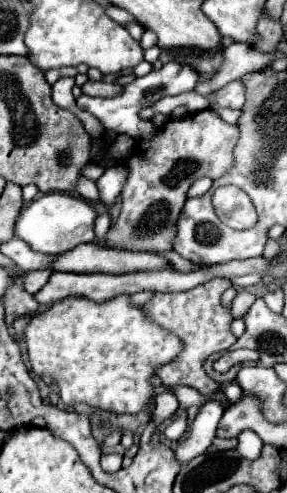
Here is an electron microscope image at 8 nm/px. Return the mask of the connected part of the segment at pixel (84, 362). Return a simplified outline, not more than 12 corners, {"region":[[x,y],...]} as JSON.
{"region":[[129,295],[31,317],[65,405],[147,411],[183,341]]}

